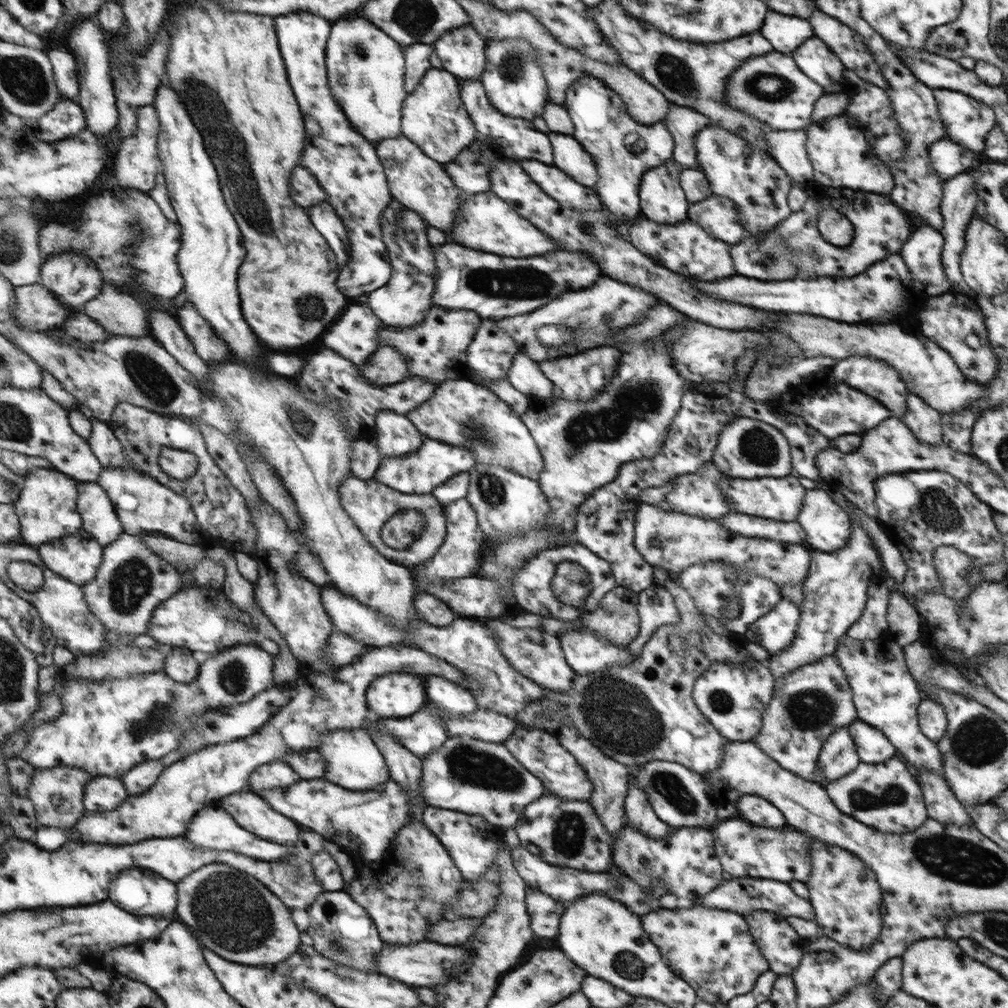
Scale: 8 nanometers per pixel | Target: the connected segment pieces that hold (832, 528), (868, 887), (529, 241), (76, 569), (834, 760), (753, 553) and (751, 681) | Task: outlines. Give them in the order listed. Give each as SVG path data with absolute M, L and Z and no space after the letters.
M818 487L806 494L797 521L806 533L809 546L821 552L840 551L853 536L850 515Z
M806 834L811 844L809 855L812 861L810 876L805 882L809 890L809 902L816 914L816 924L828 938L853 950L872 948L881 939L883 918L880 906L884 902L877 873L854 853L823 843Z
M492 190L470 196L462 206L461 219L458 219L455 231L446 235L448 243L462 244L466 248L498 256L526 258L560 250L552 236L534 226L533 222L518 213L508 201L496 196Z
M83 527L78 534L43 544L38 549L51 570L89 587L105 563L105 547Z
M842 726L825 740L820 754L820 771L828 783L856 770L861 763L850 728Z
M640 503L637 510L634 543L646 562L676 576L690 565L724 561L726 565L734 566L738 573L754 575L758 572L758 577L766 576L781 588L785 584L803 586L812 566L810 552L802 545L734 536L719 519L706 519L678 511L668 512L656 505L644 503Z
M748 659L744 663L712 662L693 687L697 708L717 727L728 741L753 741L764 726L765 709L773 698L775 680L769 667Z

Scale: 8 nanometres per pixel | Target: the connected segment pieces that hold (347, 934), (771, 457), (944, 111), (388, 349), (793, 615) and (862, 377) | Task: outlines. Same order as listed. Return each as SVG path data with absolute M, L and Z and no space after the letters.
M346 890L338 892L326 891L318 897L317 902L308 910L312 918L307 933L313 938L313 947L320 954L344 964L348 968L356 968L360 972L377 972L379 965L376 959L387 947L381 940L376 923L361 905L354 902Z
M738 417L732 424L726 425L726 432L721 432L722 440L718 440L718 456L711 462L725 476L742 479L764 477L783 477L793 470L792 446L788 438L774 425L765 421Z
M938 89L936 96L946 136L974 153L983 152L985 138L996 123L994 109L957 91Z
M381 345L368 362L359 366L373 384L388 386L409 377L408 357L393 345Z
M782 598L770 611L770 616L766 616L766 620L758 620L758 624L748 630L748 634L754 634L753 641L773 655L793 643L800 628L800 618L799 606Z
M850 355L846 359L837 361L832 366L832 374L836 381L843 382L852 388L859 389L868 396L879 400L892 416L901 418L906 412L907 389L906 383L902 380L901 374L892 368L885 360L866 355Z

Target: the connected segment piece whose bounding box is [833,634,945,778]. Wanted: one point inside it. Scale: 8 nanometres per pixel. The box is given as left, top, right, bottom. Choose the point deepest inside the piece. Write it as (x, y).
(887, 696)

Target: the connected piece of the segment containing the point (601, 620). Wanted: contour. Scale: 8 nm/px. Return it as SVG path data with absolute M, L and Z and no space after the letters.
M622 586L613 588L596 610L582 615L580 619L578 631L605 636L617 646L627 646L640 634L641 615L637 609L636 594Z

